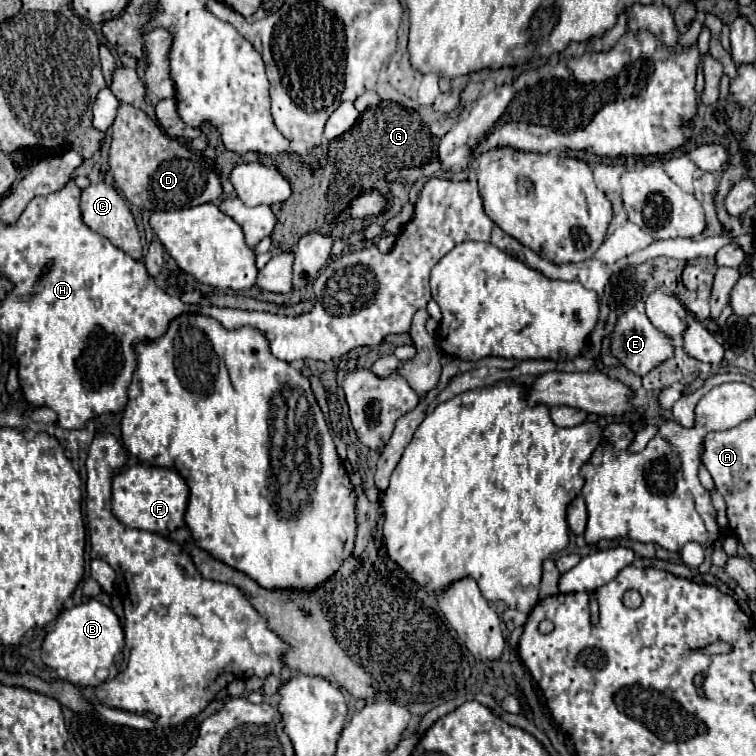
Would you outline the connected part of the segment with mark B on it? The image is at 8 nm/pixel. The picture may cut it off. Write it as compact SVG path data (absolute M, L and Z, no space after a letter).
M88 600L74 608L62 610L54 622L54 628L46 634L42 642L42 660L46 666L54 668L60 678L76 686L98 686L96 670L110 670L110 678L118 672L118 656L124 650L124 632L118 616L112 608L98 600Z

